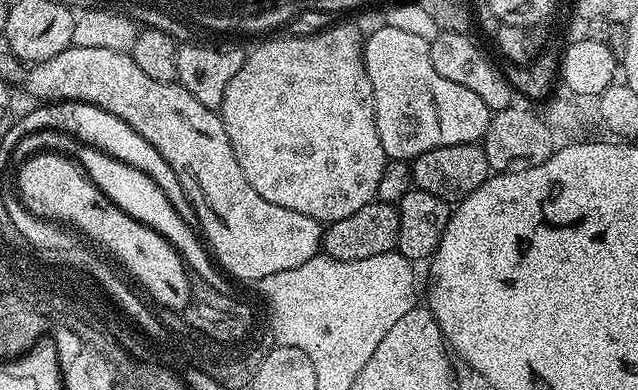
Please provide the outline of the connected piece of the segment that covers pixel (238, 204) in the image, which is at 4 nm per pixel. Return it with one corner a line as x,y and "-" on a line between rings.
71,45
60,51
60,55
52,55
52,59
31,64
30,69
22,77
22,85
38,97
39,102
47,101
83,101
96,107
104,107
104,111
112,111
128,127
140,131
160,155
164,155
168,167
176,171
176,179
180,179
180,187
184,187
184,195
196,207
196,215
202,224
200,233
212,254
213,260
225,272
240,275
246,283
255,283
264,275
276,275
276,271
292,271
292,267
300,267
300,263
308,263
308,259
319,256
322,249
323,222
312,219
308,215
300,215
296,211
288,211
288,207
276,207
276,203
268,203
244,179
244,171
240,171
240,163
236,163
232,143
228,143
228,135
222,126
222,118
215,110
204,107
200,99
193,97
184,86
174,81
157,81
144,75
140,67
130,58
129,53
107,51
104,47
80,47

